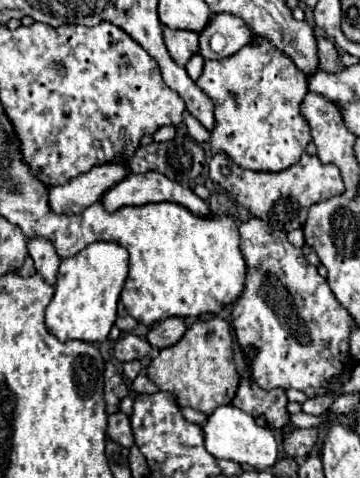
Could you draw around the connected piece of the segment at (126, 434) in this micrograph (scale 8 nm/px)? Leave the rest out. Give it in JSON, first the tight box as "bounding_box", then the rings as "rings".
{"bounding_box":[108,410,134,448],"rings":[[[118,410],[118,412],[108,416],[108,436],[114,442],[118,442],[118,444],[122,444],[126,448],[130,448],[134,444],[132,428],[130,428],[130,418],[124,412]]]}

